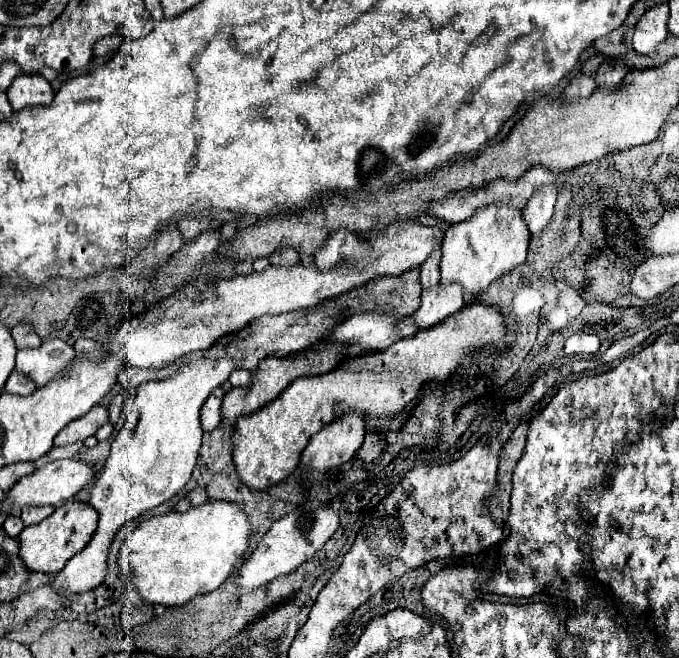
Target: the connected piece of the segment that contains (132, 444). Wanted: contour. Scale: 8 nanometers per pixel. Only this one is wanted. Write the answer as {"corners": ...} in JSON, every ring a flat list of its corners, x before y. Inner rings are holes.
{"corners":[[192,355,170,379,148,381,138,387,126,423,118,439,112,443,110,459,100,467,90,491,88,505,98,511,98,527,88,547,80,555,74,555,58,575,52,575,50,585,54,589,62,595,84,593,104,583,108,573,108,549,116,531,126,521,168,501,188,483,202,445,200,407,212,389,220,387,234,369,240,369,236,359,222,357,216,361,212,357]]}

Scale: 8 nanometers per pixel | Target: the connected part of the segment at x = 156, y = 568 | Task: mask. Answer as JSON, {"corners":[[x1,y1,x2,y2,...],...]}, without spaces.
{"corners":[[206,501,184,513,170,511,142,521,124,540,120,567,128,573,130,589,136,589,146,603,182,605,196,595,218,589,230,577,248,549,250,535,252,525,240,505]]}

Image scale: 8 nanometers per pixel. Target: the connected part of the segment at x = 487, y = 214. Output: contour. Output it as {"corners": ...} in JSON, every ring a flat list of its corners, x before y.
{"corners":[[510,205,482,207,464,223,450,225,442,241,440,261,440,283,460,283,466,297,476,297,490,281,496,281,502,274,526,261,530,231,524,223,522,211]]}

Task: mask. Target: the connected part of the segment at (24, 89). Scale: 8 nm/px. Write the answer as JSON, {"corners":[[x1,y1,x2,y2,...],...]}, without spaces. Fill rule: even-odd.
{"corners":[[18,75,6,93,14,111,26,105,48,105,54,97,50,83,42,75]]}

